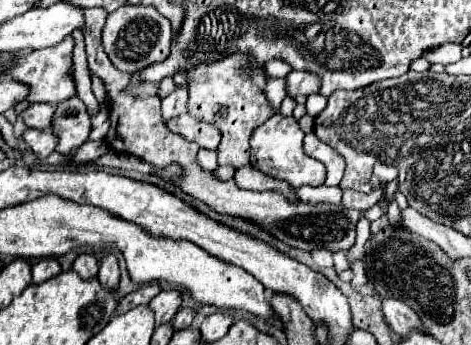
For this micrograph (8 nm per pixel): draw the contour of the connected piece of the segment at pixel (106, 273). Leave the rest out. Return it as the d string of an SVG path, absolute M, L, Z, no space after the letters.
M110 254L102 260L100 264L100 272L98 272L98 280L102 284L102 288L106 290L116 290L118 288L118 278L120 278L120 270L118 270L118 262L116 258Z

